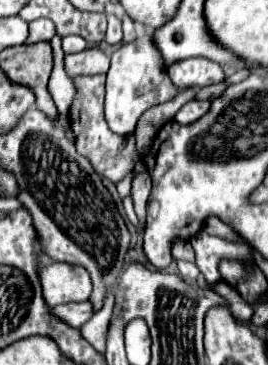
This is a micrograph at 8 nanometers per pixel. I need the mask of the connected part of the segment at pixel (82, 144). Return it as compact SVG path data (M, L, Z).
M93 74L93 76L75 76L75 98L69 110L69 122L71 130L75 134L75 146L79 154L87 156L91 164L95 166L95 172L101 176L107 176L111 182L119 182L127 172L133 170L135 162L139 160L139 154L135 150L135 134L131 136L117 136L109 130L105 116L103 116L103 98L105 98L105 74Z

